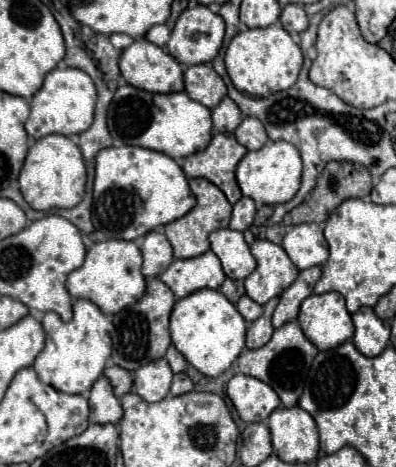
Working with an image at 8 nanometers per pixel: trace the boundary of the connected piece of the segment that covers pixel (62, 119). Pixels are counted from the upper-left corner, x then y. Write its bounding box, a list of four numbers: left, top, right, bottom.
[25,67,95,139]

